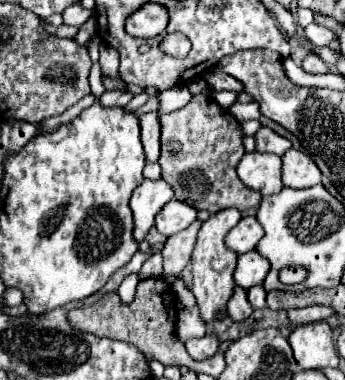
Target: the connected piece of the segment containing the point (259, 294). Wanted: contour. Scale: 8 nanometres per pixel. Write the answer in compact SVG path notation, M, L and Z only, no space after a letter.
M254 286L248 290L248 300L254 308L264 308L266 306L266 290L262 286Z

